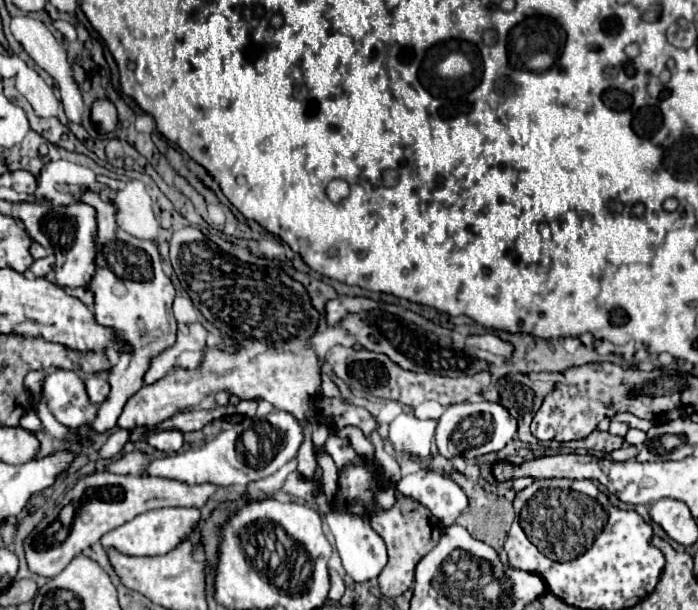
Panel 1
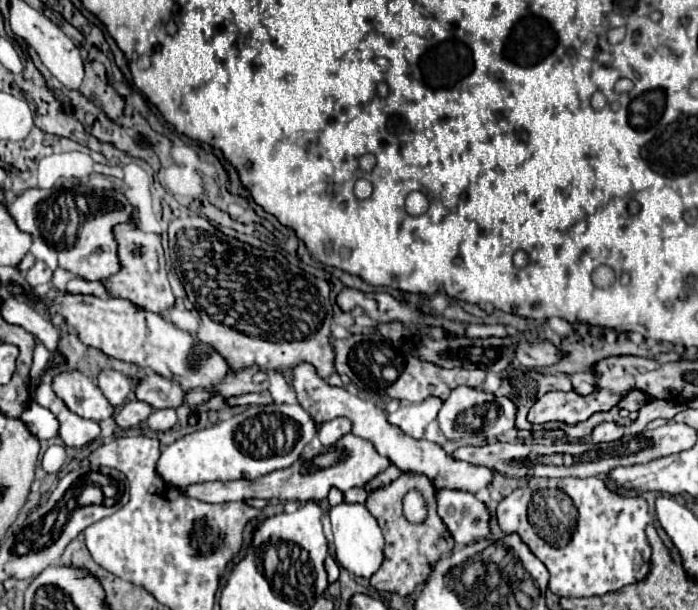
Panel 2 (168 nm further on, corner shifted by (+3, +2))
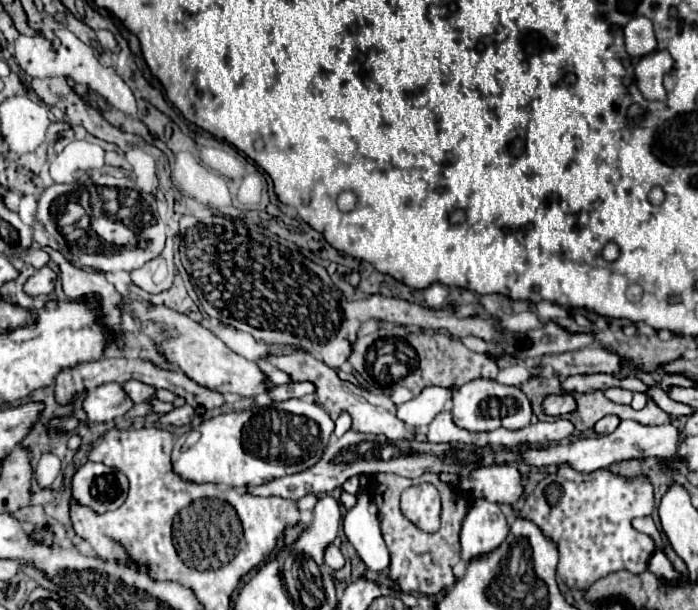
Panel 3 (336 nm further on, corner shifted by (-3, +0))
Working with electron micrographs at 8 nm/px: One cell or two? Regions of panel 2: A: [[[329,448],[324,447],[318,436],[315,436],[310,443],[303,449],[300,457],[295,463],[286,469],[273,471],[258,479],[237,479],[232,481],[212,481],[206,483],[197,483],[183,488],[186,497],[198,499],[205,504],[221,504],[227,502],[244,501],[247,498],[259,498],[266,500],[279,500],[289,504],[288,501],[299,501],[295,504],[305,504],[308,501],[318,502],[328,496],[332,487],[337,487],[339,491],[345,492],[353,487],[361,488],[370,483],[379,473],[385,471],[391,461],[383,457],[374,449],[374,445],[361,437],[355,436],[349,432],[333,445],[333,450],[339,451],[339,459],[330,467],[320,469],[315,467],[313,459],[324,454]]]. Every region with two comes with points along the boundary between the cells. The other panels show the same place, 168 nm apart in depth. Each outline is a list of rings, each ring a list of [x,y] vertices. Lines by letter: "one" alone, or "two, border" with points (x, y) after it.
A: one

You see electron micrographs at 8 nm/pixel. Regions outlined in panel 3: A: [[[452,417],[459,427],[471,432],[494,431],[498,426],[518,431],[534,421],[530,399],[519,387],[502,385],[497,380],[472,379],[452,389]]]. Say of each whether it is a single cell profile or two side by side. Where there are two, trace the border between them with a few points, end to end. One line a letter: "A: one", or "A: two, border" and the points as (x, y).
A: one

